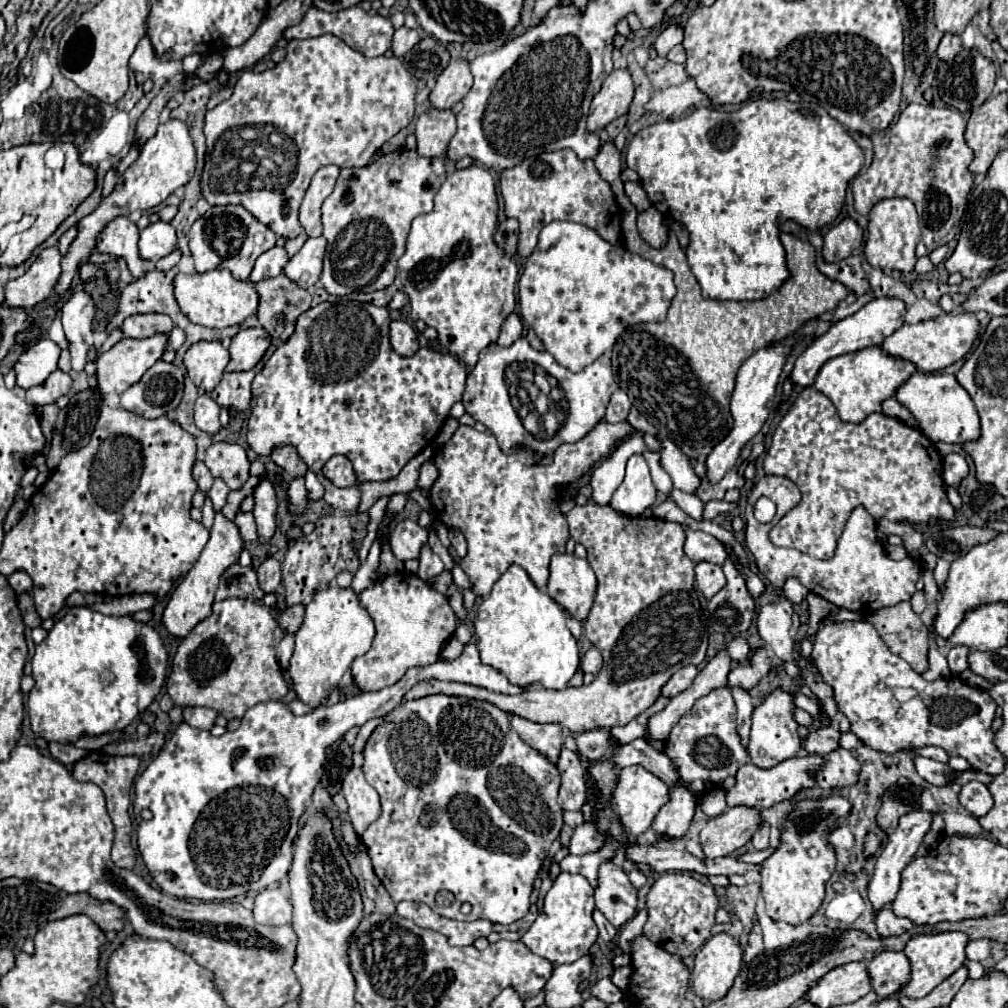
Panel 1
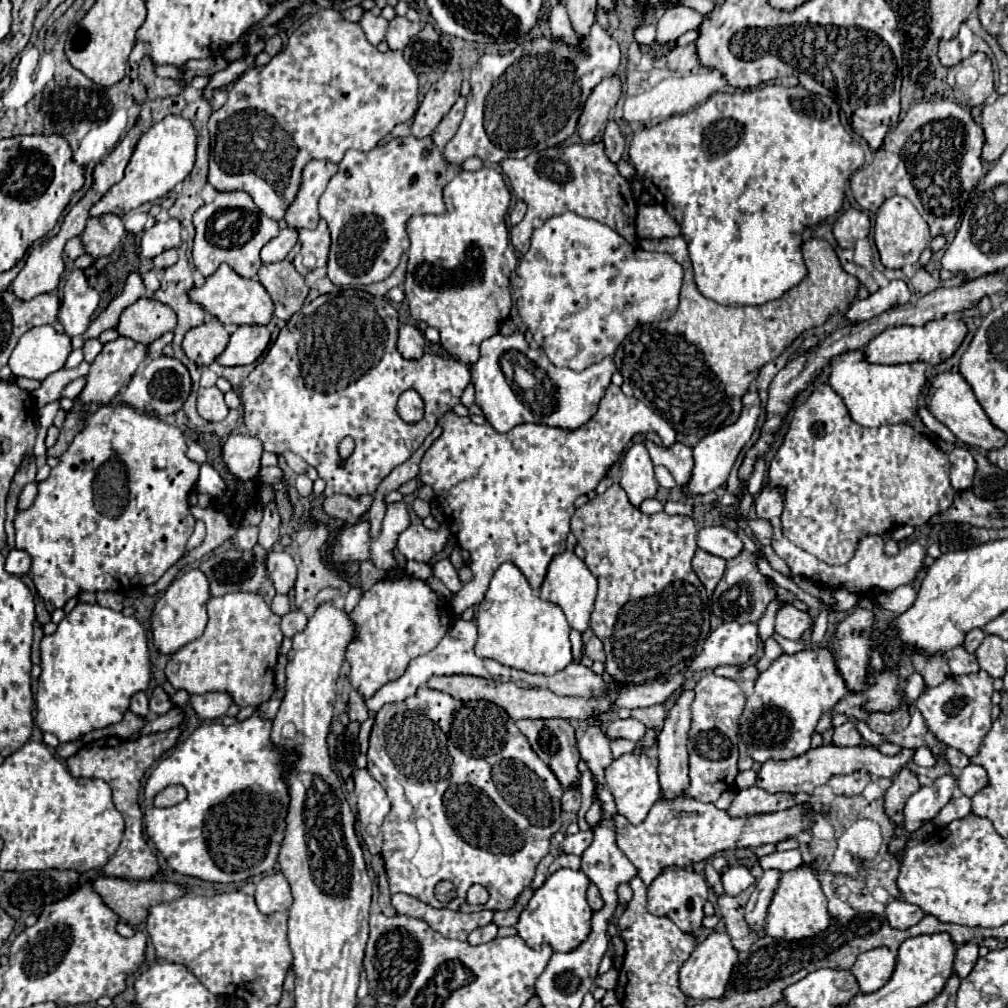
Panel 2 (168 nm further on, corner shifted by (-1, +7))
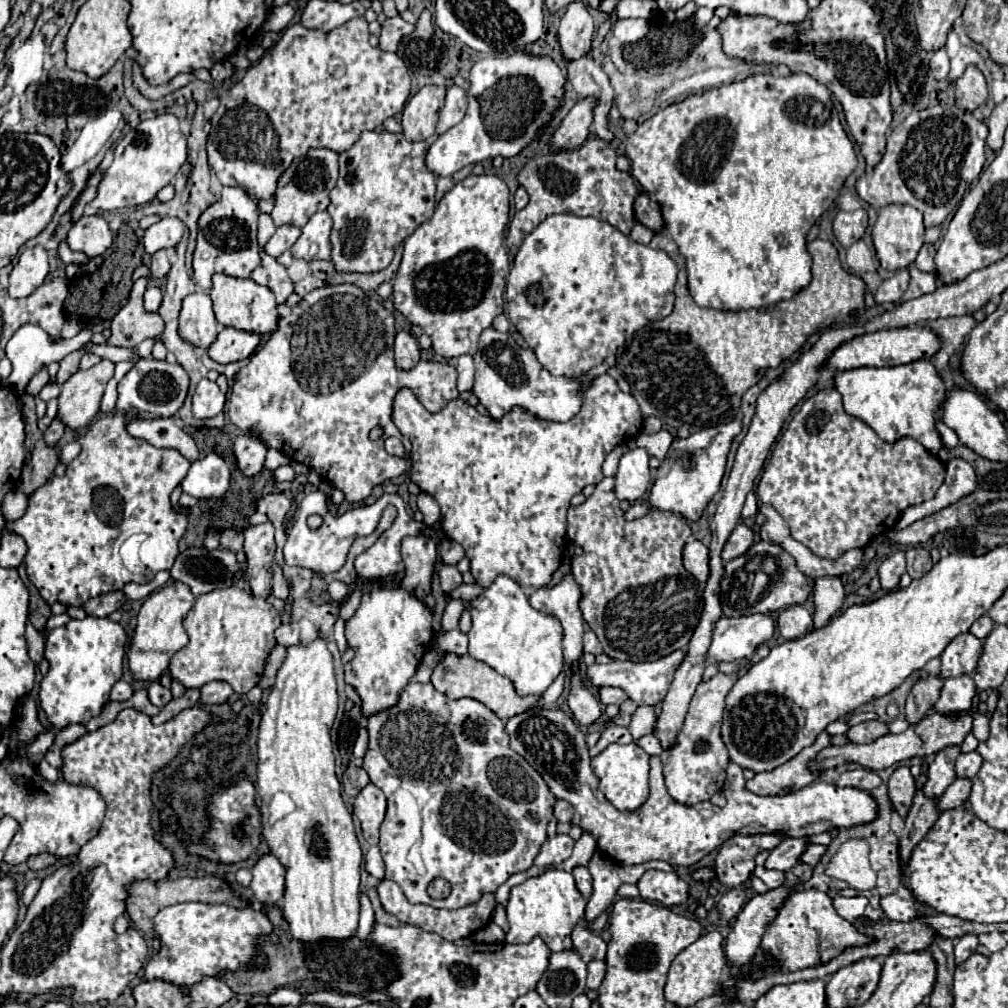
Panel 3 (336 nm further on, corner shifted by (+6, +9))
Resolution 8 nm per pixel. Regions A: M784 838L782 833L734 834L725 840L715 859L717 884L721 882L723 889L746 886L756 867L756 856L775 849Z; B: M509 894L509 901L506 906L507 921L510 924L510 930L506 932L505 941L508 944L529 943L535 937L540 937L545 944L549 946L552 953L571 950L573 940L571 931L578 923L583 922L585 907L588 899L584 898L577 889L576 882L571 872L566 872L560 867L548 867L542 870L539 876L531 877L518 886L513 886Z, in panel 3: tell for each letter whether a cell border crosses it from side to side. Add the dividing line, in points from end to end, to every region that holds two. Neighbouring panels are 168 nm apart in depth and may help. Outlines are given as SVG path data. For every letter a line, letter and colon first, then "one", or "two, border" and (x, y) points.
A: one
B: one

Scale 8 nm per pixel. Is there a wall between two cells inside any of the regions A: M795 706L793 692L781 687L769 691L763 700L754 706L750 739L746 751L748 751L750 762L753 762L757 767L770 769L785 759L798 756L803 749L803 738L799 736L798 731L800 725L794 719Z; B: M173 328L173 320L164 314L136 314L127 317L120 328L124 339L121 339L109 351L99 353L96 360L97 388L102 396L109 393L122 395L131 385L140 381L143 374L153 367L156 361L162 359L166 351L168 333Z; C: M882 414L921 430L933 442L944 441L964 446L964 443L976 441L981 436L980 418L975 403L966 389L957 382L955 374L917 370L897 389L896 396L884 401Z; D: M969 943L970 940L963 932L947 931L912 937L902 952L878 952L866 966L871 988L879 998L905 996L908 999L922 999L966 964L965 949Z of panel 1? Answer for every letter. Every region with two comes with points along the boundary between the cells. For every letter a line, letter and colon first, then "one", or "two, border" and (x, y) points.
A: one
B: two, border (167, 335), (158, 333), (145, 338), (124, 338)
C: two, border (896, 396), (914, 416), (919, 428)
D: two, border (902, 951), (910, 965), (910, 976), (894, 996)

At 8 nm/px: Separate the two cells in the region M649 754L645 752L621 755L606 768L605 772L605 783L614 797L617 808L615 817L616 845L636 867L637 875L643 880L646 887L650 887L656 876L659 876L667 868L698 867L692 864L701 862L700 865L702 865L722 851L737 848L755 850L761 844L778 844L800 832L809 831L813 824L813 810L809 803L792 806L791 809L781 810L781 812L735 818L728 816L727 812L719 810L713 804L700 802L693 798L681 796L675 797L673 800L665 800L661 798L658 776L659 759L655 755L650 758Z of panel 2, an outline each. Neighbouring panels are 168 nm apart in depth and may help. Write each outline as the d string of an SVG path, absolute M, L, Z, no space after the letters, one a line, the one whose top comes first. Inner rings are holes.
M630 753L621 755L606 768L605 783L616 802L617 813L625 816L626 820L634 825L640 825L648 811L657 800L660 800L661 789L658 776L659 759L650 753Z
M681 796L665 800L660 797L640 825L631 824L625 816L616 813L616 845L636 867L644 885L650 887L656 876L667 868L698 867L692 864L701 862L702 865L722 851L737 848L755 850L761 844L778 844L800 832L809 831L813 824L812 814L809 803L802 803L781 812L735 818L713 804L693 798Z

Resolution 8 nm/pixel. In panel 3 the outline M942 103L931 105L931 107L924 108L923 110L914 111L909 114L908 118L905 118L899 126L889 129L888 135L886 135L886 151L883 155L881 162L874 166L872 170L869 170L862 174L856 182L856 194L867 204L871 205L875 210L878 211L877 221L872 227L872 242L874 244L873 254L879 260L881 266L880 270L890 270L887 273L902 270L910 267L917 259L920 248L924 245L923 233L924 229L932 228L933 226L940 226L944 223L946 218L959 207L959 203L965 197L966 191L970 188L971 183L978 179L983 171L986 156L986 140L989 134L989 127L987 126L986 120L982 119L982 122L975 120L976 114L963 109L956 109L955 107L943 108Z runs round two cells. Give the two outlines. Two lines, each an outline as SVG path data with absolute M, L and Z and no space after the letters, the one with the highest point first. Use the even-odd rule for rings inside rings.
M941 105L914 111L899 126L889 129L881 162L856 182L856 194L877 211L889 204L917 208L923 214L924 229L940 226L959 207L986 160L986 120L979 122L973 118L975 113Z
M889 204L879 209L877 221L872 227L873 254L879 260L880 270L887 273L910 267L924 245L924 217L917 208L906 204Z

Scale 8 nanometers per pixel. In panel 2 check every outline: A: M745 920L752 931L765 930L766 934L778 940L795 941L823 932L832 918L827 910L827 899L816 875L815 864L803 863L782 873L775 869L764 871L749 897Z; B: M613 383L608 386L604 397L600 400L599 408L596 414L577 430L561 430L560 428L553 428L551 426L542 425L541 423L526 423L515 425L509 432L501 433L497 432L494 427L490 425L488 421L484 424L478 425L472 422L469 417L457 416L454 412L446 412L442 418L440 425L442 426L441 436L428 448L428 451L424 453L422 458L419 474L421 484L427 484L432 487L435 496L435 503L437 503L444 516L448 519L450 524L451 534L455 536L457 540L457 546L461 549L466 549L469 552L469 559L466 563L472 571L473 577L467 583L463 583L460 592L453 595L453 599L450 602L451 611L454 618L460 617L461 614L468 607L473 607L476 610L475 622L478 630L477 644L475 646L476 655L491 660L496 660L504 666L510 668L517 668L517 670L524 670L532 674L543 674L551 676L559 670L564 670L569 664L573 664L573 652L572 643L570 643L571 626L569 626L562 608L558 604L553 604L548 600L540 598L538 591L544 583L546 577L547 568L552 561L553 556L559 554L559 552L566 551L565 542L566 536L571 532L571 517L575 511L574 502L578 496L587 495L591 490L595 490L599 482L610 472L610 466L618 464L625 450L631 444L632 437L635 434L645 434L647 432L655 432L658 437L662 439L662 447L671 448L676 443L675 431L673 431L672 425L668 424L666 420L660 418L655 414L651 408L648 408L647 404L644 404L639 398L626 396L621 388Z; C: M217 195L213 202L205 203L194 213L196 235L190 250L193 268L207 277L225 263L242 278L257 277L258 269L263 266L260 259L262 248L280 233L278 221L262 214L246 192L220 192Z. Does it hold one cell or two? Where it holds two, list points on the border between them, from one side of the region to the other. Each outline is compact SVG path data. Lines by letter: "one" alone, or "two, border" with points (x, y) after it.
A: two, border (780, 873), (777, 885), (767, 906), (765, 929)
B: two, border (537, 592), (511, 561), (505, 561), (492, 574), (488, 587), (475, 609)
C: one

